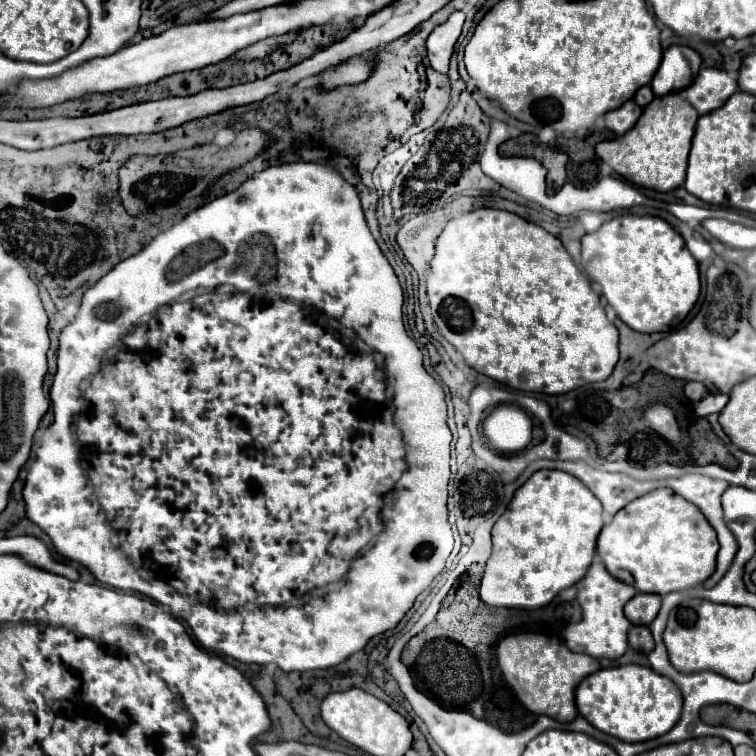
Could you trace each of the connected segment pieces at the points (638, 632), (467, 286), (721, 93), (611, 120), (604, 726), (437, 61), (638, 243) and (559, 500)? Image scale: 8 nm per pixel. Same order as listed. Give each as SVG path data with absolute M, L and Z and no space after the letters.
M633 625L629 629L629 645L639 653L649 653L653 649L653 635L645 625Z
M481 207L481 209L475 209L471 213L465 213L461 217L451 219L445 225L445 229L439 235L437 245L435 245L435 255L433 255L433 261L431 261L431 273L427 277L427 295L429 295L431 313L433 313L433 319L439 327L439 333L465 357L467 365L473 367L475 371L499 381L499 383L511 387L511 389L531 391L531 393L547 393L547 395L563 395L563 393L579 389L587 383L607 379L611 375L617 359L619 359L619 351L617 351L619 333L617 333L615 325L607 321L605 309L601 307L599 295L591 289L589 279L579 271L579 267L573 263L571 255L565 251L565 247L559 243L557 237L549 235L545 229L541 229L533 223L527 223L525 219L521 219L515 213Z
M703 67L693 85L685 89L685 99L697 109L699 115L707 115L719 109L737 89L737 81L733 81L725 71Z
M627 101L619 109L609 111L605 115L605 121L607 121L607 127L611 131L615 131L617 135L623 135L623 133L627 133L637 123L637 119L641 117L641 113L643 113L643 109L635 101Z
M623 665L611 669L599 669L581 681L575 693L579 713L599 731L613 735L621 741L639 743L661 737L681 717L683 695L677 685L651 667Z
M455 11L443 25L437 25L431 31L427 39L427 57L435 71L447 73L449 59L453 55L455 41L461 35L463 23L465 23L465 11Z
M621 215L603 223L599 231L583 235L581 245L583 245L581 253L583 269L593 281L597 281L603 287L603 297L615 309L617 317L621 317L621 321L625 321L631 329L637 329L641 333L671 331L693 309L701 291L699 269L689 249L685 247L683 237L667 221L659 217Z
M537 471L517 489L509 509L493 525L493 553L485 565L481 579L481 599L495 607L539 609L545 607L561 589L577 583L589 569L595 555L595 541L603 527L603 509L597 497L577 481L577 477L563 471Z

